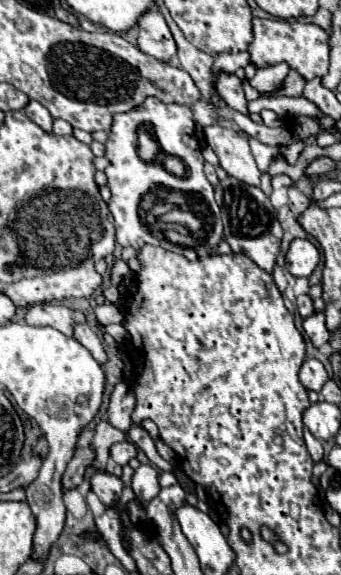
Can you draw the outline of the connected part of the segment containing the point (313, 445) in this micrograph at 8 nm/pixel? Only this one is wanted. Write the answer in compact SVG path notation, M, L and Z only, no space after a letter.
M304 429L304 441L306 441L306 447L308 447L312 459L314 459L314 461L322 461L322 455L324 455L322 443L320 443L308 429Z

